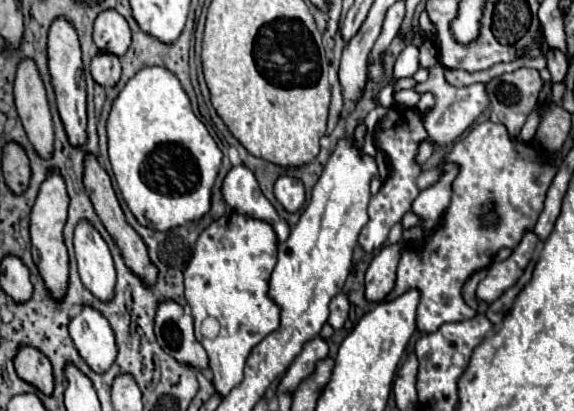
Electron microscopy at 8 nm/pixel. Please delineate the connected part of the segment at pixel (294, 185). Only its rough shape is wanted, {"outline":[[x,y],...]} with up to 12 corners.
{"outline":[[280,176],[274,196],[288,212],[296,212],[306,198],[298,178]]}

